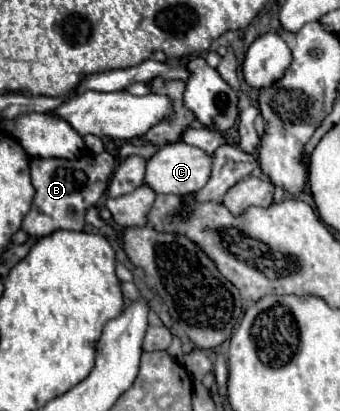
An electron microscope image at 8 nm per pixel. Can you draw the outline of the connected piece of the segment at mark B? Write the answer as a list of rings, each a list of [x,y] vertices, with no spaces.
[[[107,151],[97,155],[83,155],[79,159],[31,159],[31,183],[35,187],[35,197],[31,211],[23,217],[21,229],[25,233],[35,233],[37,237],[51,235],[57,229],[83,231],[85,211],[101,201],[107,191],[109,177],[115,167],[115,157]]]

